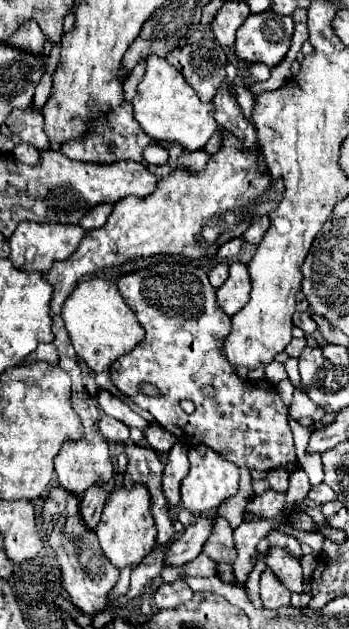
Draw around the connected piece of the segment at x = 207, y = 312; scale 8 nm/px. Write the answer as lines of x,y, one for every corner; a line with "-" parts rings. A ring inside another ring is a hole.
157,264
147,270
139,270
135,274
123,276
119,282
119,292
123,294
125,302
135,310
137,320
145,328
145,340
137,344
137,348
121,358
117,358
109,370
113,384
137,406
147,410
165,430
169,430
181,444
193,446
193,444
205,444
213,448
215,452
221,452
229,462
237,466
257,468
257,470
273,470
285,462
295,462
295,446
293,446
293,434
287,422
287,408
281,402
279,394
275,392
275,386
257,382
257,384
245,384
237,372
227,364
225,358
221,358
221,344
225,336
231,330
231,318
221,312
217,300
215,300
215,288
209,284
207,274
201,268
195,266
183,266
183,264
-
141,382
151,382
159,388
161,398
145,396
139,390
-
213,384
217,388
215,398
203,396
201,386
-
183,398
189,398
195,402
195,412
187,414
179,406

